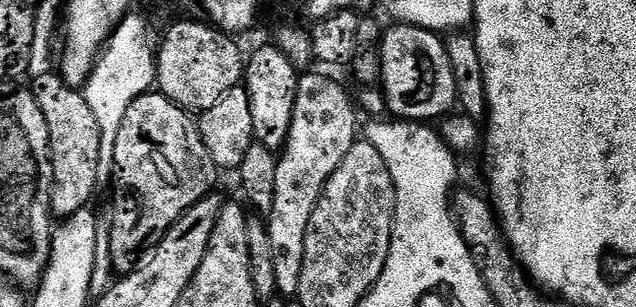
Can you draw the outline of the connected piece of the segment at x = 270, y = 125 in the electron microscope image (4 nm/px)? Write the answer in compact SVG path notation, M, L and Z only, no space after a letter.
M269 44L247 55L242 85L248 91L250 100L250 116L254 119L252 137L255 145L277 152L283 150L290 132L290 120L294 120L297 81L296 66L290 64L279 46Z

